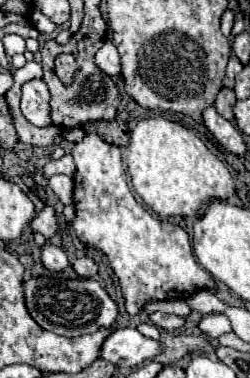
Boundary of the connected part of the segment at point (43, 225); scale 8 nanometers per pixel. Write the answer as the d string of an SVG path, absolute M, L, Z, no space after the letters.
M45 205L45 209L41 213L35 215L35 219L31 221L33 231L43 233L45 237L53 237L57 233L57 213L53 205Z

